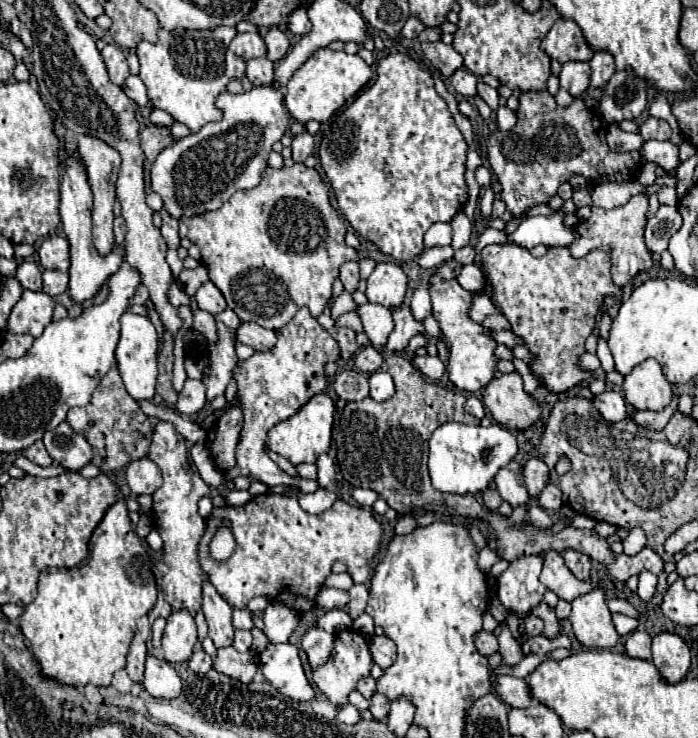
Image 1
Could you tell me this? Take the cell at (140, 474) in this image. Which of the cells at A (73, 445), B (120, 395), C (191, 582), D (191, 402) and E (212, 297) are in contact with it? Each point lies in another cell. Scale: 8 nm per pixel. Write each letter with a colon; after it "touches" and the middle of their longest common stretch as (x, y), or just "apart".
A: apart
B: touches (134, 460)
C: touches (160, 472)
D: apart
E: apart

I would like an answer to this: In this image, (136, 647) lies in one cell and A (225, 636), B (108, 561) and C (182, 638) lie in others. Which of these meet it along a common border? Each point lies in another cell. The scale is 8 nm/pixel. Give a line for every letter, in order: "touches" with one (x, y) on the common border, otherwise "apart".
A: apart
B: touches (128, 649)
C: apart

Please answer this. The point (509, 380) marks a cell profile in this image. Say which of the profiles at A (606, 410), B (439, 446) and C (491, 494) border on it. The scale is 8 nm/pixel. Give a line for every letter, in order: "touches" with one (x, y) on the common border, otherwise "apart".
A: apart
B: touches (503, 426)
C: apart

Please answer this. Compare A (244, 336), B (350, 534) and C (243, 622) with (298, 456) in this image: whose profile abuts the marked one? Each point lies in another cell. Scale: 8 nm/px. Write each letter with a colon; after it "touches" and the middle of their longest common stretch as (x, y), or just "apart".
A: apart
B: apart
C: apart

